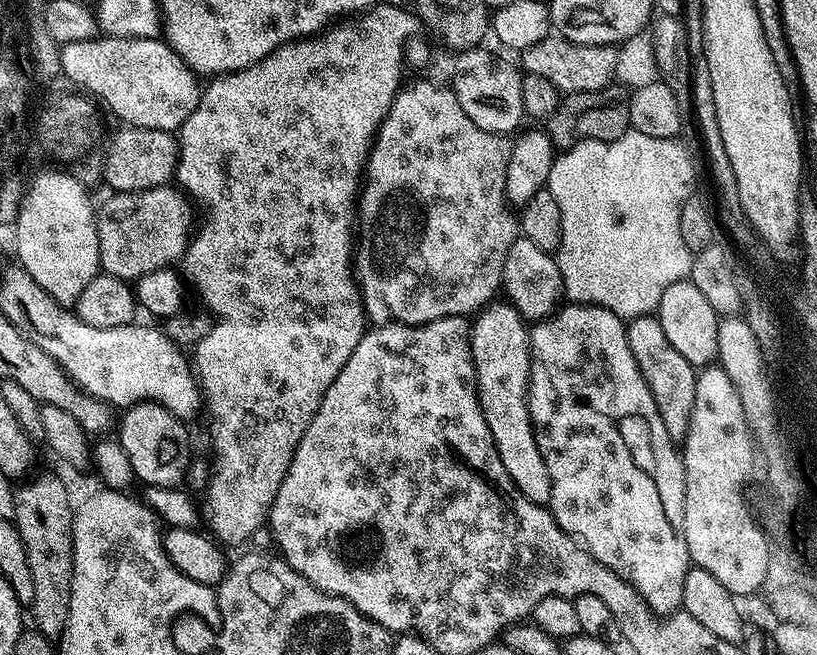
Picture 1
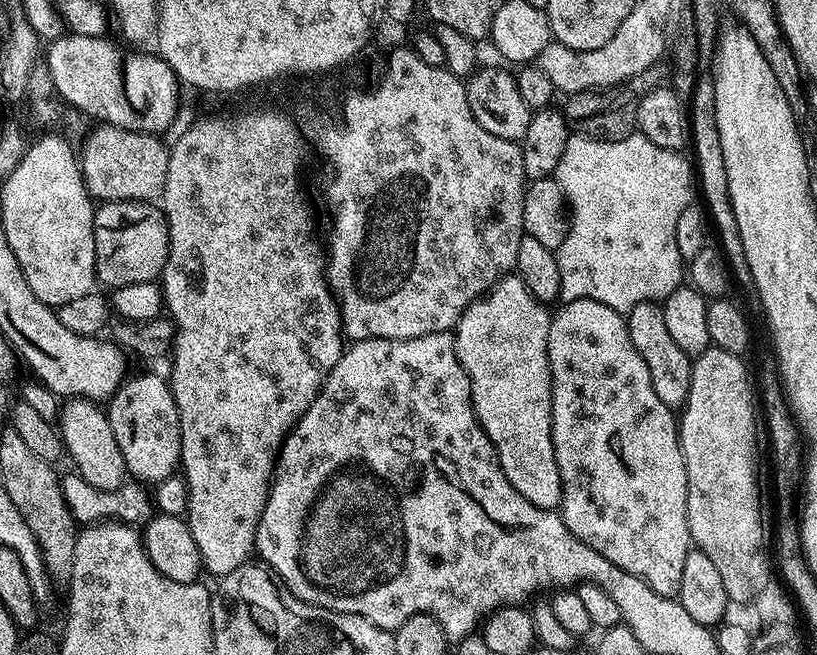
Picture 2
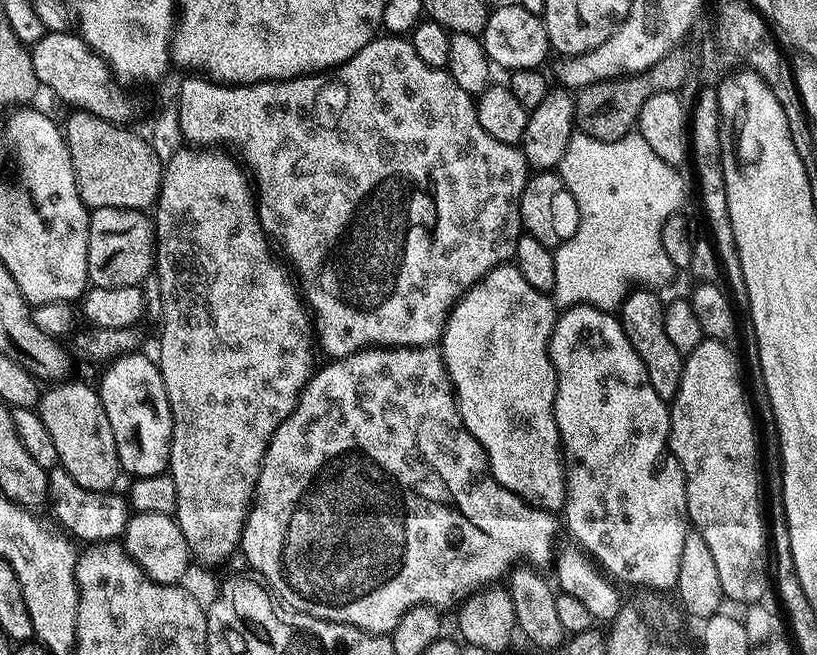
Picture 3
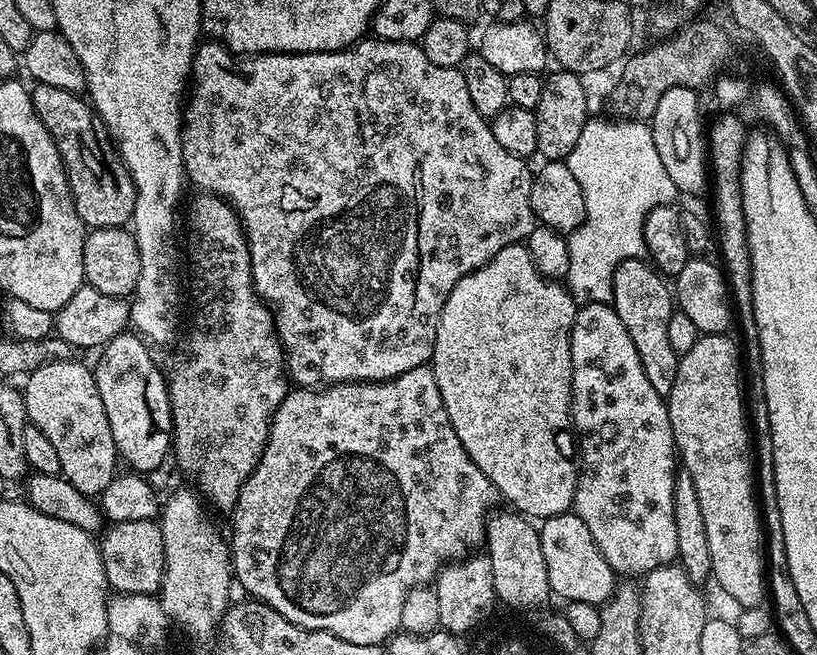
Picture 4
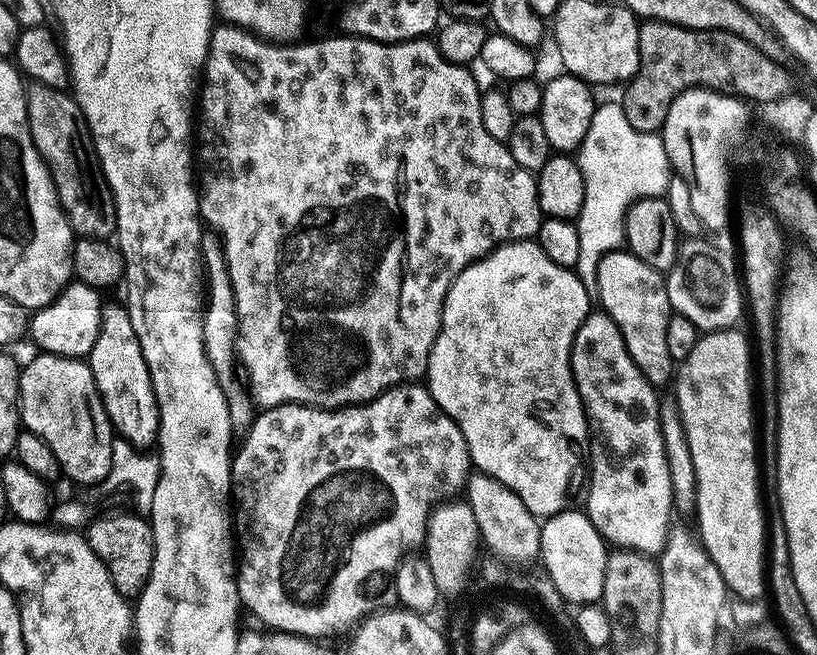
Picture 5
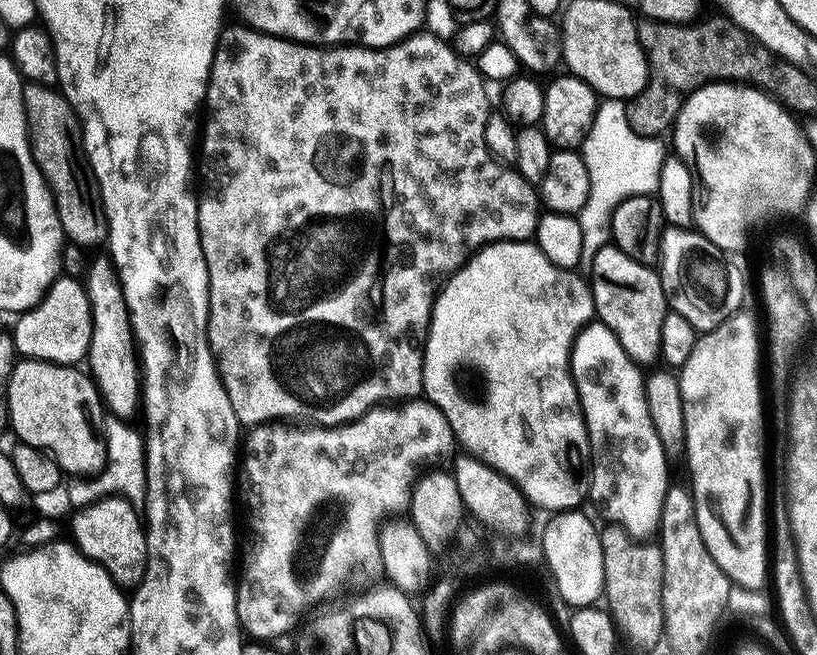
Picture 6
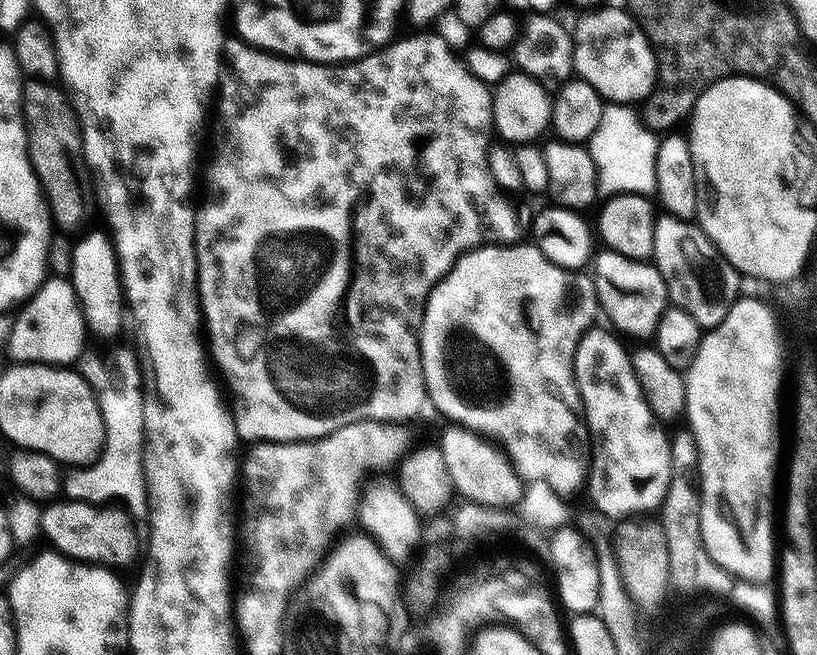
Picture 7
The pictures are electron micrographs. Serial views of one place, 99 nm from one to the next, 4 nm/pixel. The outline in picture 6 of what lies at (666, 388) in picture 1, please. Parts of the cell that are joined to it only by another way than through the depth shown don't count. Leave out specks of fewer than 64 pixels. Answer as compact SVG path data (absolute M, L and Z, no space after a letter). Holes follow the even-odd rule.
M614 246L603 248L598 250L598 254L594 254L590 271L590 286L598 286L598 300L604 302L594 309L599 323L607 326L616 335L618 342L622 342L622 350L626 350L626 354L635 364L647 366L657 363L662 346L662 318L666 318L670 311L659 271L647 264L634 262L634 258L622 254L622 250ZM608 298L614 298L614 302L620 298L628 308L628 314L612 314L612 310L608 310Z

